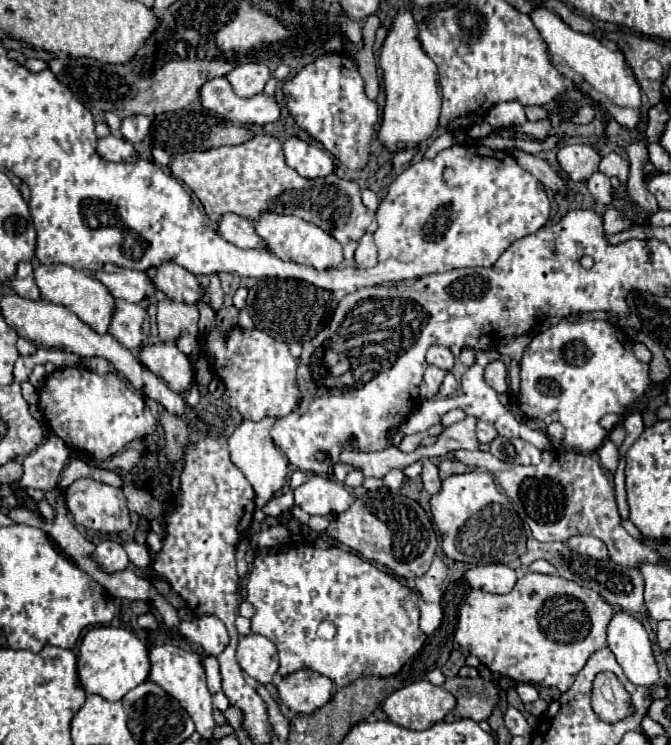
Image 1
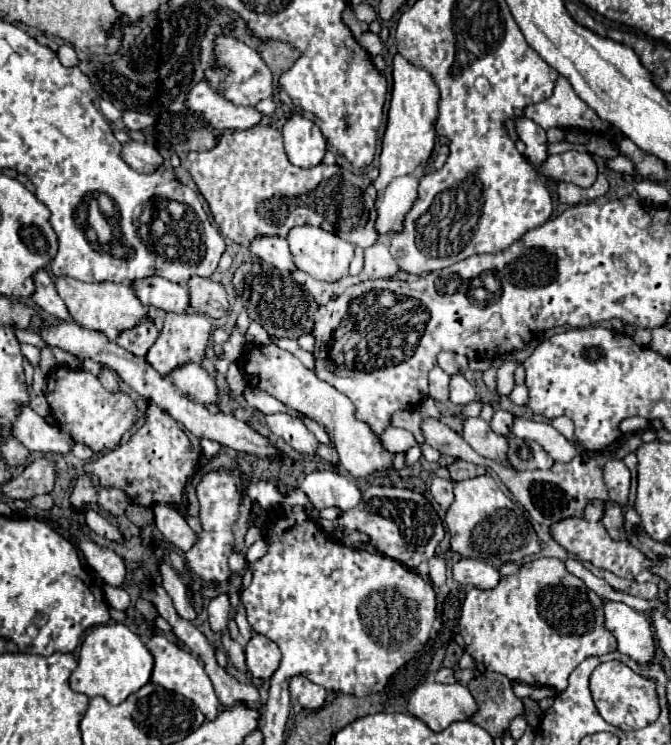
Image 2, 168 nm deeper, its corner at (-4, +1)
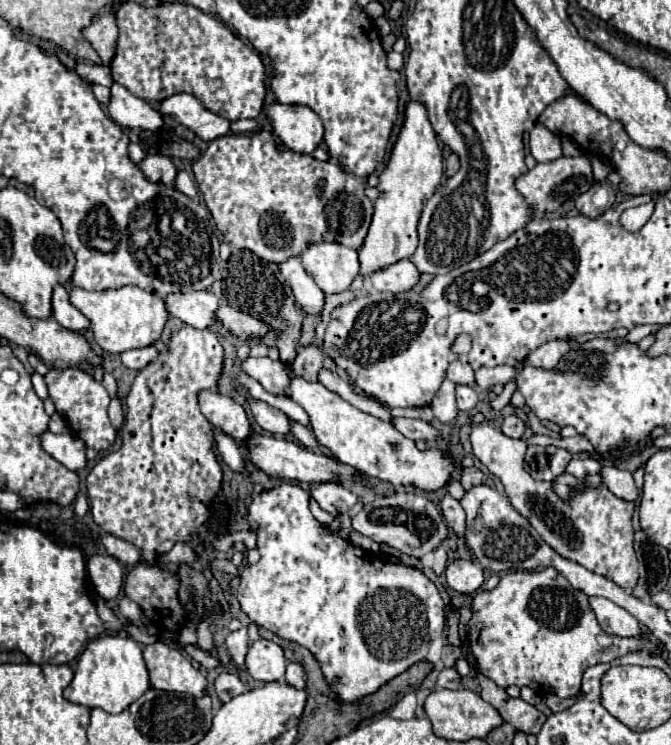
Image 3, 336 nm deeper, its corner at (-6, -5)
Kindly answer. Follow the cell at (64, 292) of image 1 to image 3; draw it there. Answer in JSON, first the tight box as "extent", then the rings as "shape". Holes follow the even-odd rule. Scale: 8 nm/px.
{"extent":[71,284,171,354],"shape":[[[131,284],[123,288],[115,288],[115,290],[103,290],[103,292],[89,292],[83,288],[75,288],[71,292],[71,304],[91,320],[95,342],[103,350],[115,352],[115,354],[159,342],[163,326],[171,318],[163,298]]]}

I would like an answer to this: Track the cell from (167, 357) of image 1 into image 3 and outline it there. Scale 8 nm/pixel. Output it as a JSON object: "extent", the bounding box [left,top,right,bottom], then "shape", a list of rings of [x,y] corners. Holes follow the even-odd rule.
{"extent":[199,392,253,442],"shape":[[[201,392],[199,394],[199,406],[201,406],[201,412],[203,416],[217,428],[217,430],[223,430],[227,436],[231,436],[235,442],[245,442],[253,436],[253,430],[251,430],[251,422],[245,414],[245,408],[241,404],[237,404],[233,398],[229,396],[221,396],[219,392]]]}

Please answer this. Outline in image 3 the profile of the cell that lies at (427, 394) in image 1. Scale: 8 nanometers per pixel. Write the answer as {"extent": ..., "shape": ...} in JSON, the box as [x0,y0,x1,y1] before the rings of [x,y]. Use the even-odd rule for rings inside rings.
{"extent":[431,380,457,422],"shape":[[[443,380],[439,392],[435,394],[433,402],[431,402],[433,414],[439,422],[451,422],[457,416],[457,404],[455,404],[455,384],[451,380]]]}

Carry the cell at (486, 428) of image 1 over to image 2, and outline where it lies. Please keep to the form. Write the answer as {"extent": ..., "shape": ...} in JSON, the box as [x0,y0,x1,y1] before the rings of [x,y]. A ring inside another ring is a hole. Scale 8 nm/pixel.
{"extent":[489,410,513,436],"shape":[[[497,410],[495,412],[495,416],[493,416],[493,420],[489,422],[489,426],[491,426],[491,430],[495,432],[495,434],[501,434],[501,436],[507,436],[509,434],[509,430],[511,430],[511,424],[513,424],[513,414],[509,414],[507,410]]]}

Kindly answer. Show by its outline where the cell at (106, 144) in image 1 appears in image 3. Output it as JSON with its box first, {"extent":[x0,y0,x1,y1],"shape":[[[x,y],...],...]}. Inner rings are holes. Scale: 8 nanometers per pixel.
{"extent":[139,154,177,188],"shape":[[[155,154],[155,156],[147,156],[139,168],[143,170],[143,174],[151,180],[151,182],[163,182],[167,184],[167,188],[173,188],[175,186],[175,176],[177,176],[177,168],[175,164],[171,162],[171,158],[167,156],[161,156],[161,154]]]}

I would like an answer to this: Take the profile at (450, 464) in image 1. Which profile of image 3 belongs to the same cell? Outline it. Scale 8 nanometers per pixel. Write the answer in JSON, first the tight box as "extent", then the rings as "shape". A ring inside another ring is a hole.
{"extent":[461,468,485,490],"shape":[[[463,468],[463,474],[461,474],[461,484],[465,490],[471,490],[473,486],[479,486],[485,482],[485,474],[479,470],[479,468]]]}

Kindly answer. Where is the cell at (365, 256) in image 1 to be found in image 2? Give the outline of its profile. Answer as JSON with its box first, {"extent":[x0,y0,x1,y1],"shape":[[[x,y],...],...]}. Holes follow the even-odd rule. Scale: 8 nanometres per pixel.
{"extent":[365,242,399,278],"shape":[[[377,242],[365,248],[365,278],[389,278],[399,272],[389,248],[383,242]]]}

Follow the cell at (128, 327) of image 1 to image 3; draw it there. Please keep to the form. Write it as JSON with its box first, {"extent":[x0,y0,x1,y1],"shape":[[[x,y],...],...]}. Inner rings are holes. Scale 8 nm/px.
{"extent":[121,346,159,370],"shape":[[[145,346],[145,348],[135,348],[135,350],[123,352],[121,360],[131,370],[143,370],[147,364],[155,362],[155,356],[159,356],[157,348],[155,346]]]}

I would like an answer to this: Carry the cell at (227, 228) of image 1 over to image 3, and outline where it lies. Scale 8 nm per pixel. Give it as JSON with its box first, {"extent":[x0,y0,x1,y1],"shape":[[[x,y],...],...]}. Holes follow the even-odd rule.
{"extent":[281,258,325,316],"shape":[[[289,258],[285,264],[281,264],[281,274],[289,282],[295,302],[301,306],[301,310],[309,316],[321,314],[325,306],[325,294],[313,282],[313,278],[303,270],[299,258]]]}

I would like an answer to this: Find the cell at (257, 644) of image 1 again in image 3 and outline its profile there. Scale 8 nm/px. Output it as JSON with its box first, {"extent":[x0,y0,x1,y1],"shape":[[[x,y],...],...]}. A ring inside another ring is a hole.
{"extent":[247,638,287,682],"shape":[[[259,638],[257,642],[251,644],[247,658],[247,672],[259,680],[259,682],[275,682],[281,680],[285,676],[285,666],[287,660],[283,656],[281,646],[277,646],[271,640],[263,640]]]}

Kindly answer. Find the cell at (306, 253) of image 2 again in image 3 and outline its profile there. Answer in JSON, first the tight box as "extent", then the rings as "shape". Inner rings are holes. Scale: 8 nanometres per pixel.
{"extent":[301,242,359,294],"shape":[[[321,242],[309,246],[301,254],[301,264],[325,294],[345,292],[359,274],[357,250],[343,244]]]}

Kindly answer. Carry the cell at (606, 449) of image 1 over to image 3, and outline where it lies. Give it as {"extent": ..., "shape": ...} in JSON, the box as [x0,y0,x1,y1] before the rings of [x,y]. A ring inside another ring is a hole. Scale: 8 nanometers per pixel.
{"extent":[601,466,637,500],"shape":[[[605,466],[601,472],[601,480],[605,486],[619,498],[623,500],[635,500],[637,498],[637,486],[633,482],[633,474],[627,470],[619,470],[613,466]]]}

